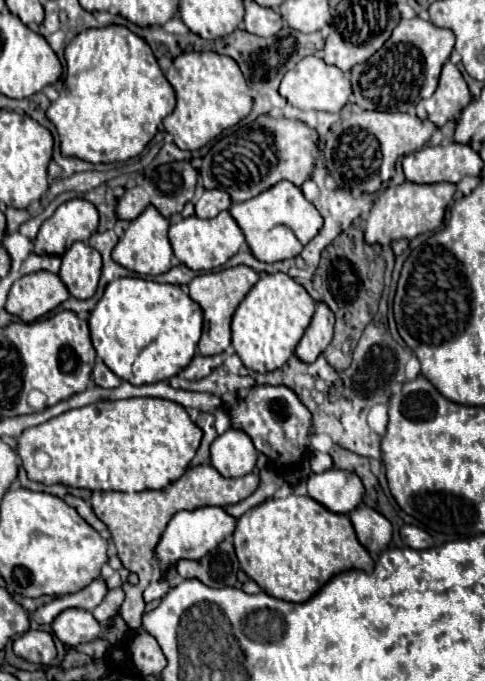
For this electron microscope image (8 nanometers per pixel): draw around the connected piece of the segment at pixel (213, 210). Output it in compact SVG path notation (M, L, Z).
M206 190L202 198L196 202L196 216L198 218L214 218L222 210L228 210L232 200L224 190Z

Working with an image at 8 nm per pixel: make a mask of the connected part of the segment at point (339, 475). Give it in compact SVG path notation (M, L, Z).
M326 470L308 478L308 496L336 514L350 514L364 500L364 484L354 472Z

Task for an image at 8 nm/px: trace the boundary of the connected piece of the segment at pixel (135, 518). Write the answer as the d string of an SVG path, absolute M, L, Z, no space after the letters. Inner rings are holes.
M206 464L206 466L188 468L180 480L166 486L164 490L144 490L144 492L134 492L134 494L124 494L124 492L94 492L92 494L92 510L108 526L112 540L118 548L118 558L122 560L124 568L138 574L138 578L140 578L138 584L124 586L126 600L120 610L124 622L132 630L140 628L140 620L142 620L144 606L146 606L142 600L142 592L150 584L150 580L156 572L154 546L158 544L168 520L180 510L198 510L198 508L206 508L206 506L224 508L230 504L238 504L240 500L254 494L256 488L258 488L256 474L246 474L240 478L224 478L218 474L218 470L214 466Z

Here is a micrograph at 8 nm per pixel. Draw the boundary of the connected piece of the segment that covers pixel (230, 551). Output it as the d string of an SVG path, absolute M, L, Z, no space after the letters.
M224 540L212 552L208 552L204 558L196 562L180 560L176 564L176 570L182 578L190 580L196 578L210 588L226 588L236 584L236 574L240 570L240 564L236 560L234 546Z

